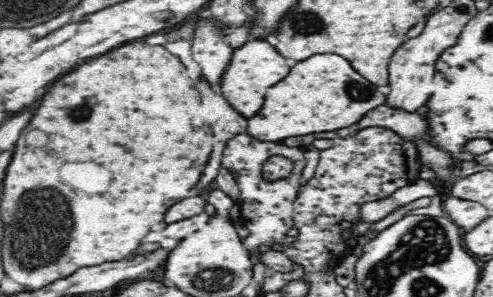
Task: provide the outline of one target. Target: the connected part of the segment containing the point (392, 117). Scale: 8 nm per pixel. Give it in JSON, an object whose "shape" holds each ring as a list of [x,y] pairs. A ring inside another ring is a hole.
{"shape":[[[383,104],[368,110],[367,114],[363,115],[359,119],[359,122],[357,122],[357,124],[353,124],[351,128],[353,128],[353,130],[360,131],[361,128],[364,129],[370,126],[387,127],[393,132],[396,132],[401,138],[412,142],[416,148],[416,154],[418,155],[420,164],[422,166],[427,166],[427,168],[430,168],[435,173],[435,176],[431,181],[434,186],[437,186],[437,188],[445,188],[445,184],[453,182],[456,169],[460,170],[463,166],[473,166],[472,164],[466,163],[463,160],[458,164],[454,163],[451,153],[441,147],[441,145],[435,143],[435,139],[433,139],[431,131],[429,131],[431,130],[431,125],[429,125],[429,119],[427,119],[427,115],[416,112],[406,112],[405,110],[400,110],[397,108],[389,108]]]}

